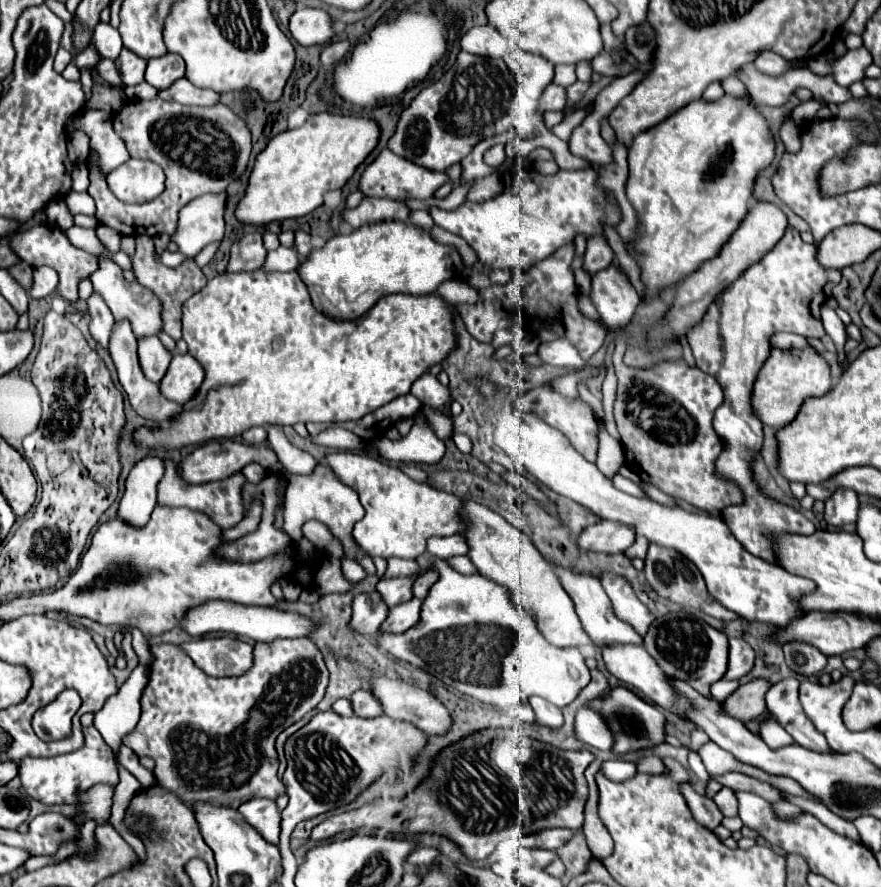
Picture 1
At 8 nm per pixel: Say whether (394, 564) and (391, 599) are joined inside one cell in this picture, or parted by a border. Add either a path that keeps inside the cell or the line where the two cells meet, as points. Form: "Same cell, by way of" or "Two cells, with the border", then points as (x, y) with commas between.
Two cells, with the border (385, 577), (395, 578), (411, 575), (413, 573), (420, 574)

